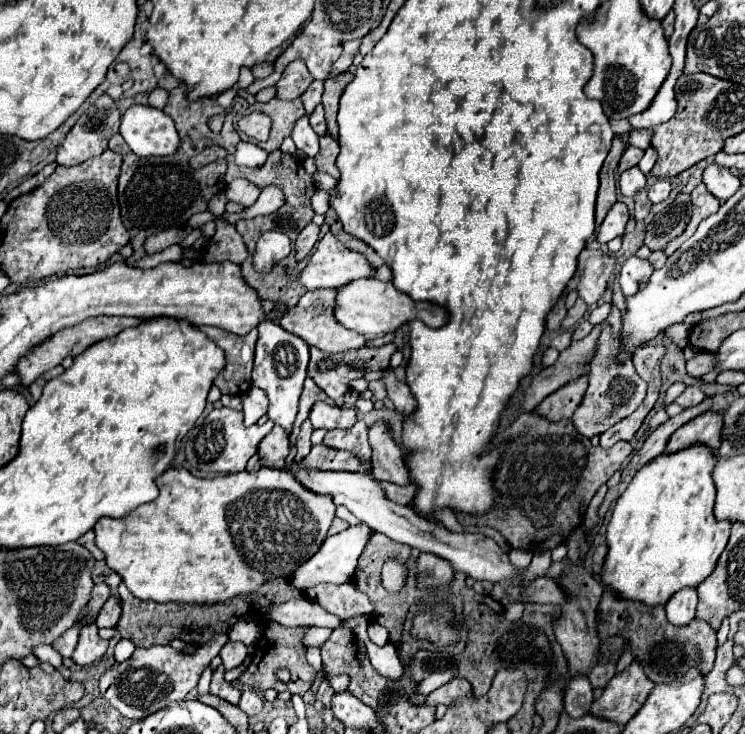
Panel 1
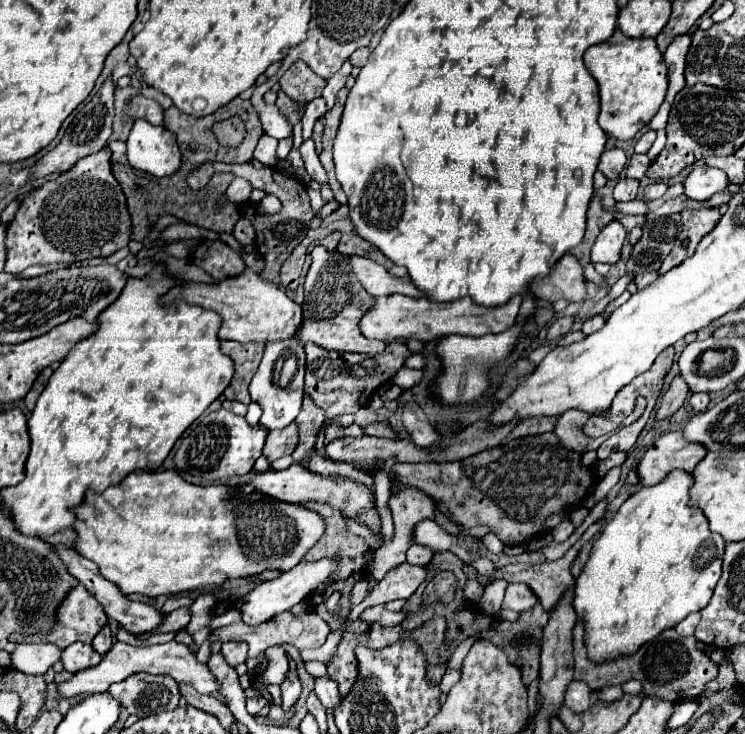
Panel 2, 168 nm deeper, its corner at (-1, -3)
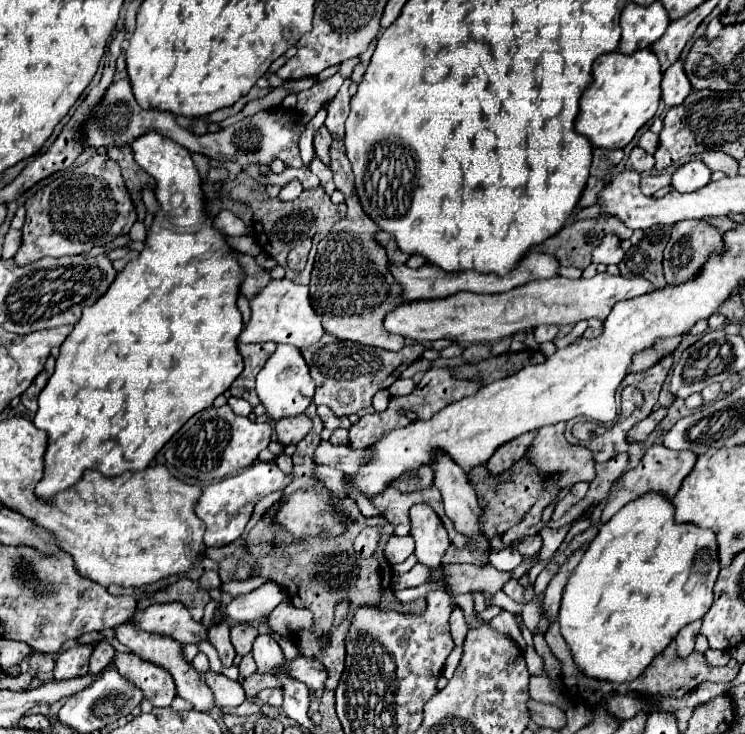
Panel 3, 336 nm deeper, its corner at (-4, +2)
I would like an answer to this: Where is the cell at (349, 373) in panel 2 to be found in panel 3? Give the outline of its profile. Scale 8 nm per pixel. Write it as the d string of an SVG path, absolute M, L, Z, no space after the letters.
M326 334L320 342L316 342L316 346L302 350L302 356L310 368L310 376L316 382L314 404L328 406L336 416L350 416L362 408L370 408L372 396L378 390L394 384L398 374L402 374L422 354L424 348L420 344L404 346L400 352L388 352L350 340L338 340L332 334Z

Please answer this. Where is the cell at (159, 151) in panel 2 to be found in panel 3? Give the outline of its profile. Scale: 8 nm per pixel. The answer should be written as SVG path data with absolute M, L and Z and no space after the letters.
M144 134L136 142L132 142L134 158L136 162L156 180L156 200L160 204L160 210L154 214L152 226L146 230L144 250L132 258L122 272L116 274L114 282L110 284L108 292L100 296L90 308L82 310L80 322L74 326L74 330L68 334L68 338L60 346L60 356L56 358L54 374L50 376L48 384L38 396L38 412L34 416L34 424L40 430L48 432L48 450L46 450L46 462L44 462L44 478L36 488L36 494L44 500L52 498L56 492L62 492L70 486L74 486L84 470L100 470L104 476L120 476L128 470L144 470L152 458L158 454L158 450L172 438L172 434L196 412L212 406L214 398L224 394L230 384L240 376L242 372L242 356L238 352L238 334L242 332L242 314L236 306L236 300L240 296L240 286L244 280L244 270L232 252L232 248L226 242L226 234L218 228L214 228L214 218L206 210L206 196L202 192L202 178L192 162L192 156L186 148L178 146L170 138L164 138L162 134Z

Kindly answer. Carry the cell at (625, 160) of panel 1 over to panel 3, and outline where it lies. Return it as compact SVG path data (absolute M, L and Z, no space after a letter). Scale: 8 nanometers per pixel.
M634 148L626 160L626 168L628 170L636 170L636 172L648 172L654 168L654 156L646 154L642 148Z

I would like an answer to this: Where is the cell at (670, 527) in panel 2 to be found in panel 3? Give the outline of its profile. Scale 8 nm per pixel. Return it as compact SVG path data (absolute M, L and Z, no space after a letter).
M648 494L648 498L638 498L636 502L630 502L628 506L624 506L620 512L614 514L614 518L610 518L600 528L598 536L592 540L588 552L584 554L584 558L580 560L576 570L570 574L570 578L564 586L558 624L560 624L560 634L566 640L578 670L586 678L596 678L596 680L608 680L608 682L620 682L620 684L628 682L628 680L636 680L644 672L644 668L656 658L656 654L660 654L660 650L664 650L676 638L680 628L684 628L686 624L690 624L694 620L700 620L710 610L712 588L714 588L714 582L718 578L718 572L720 572L720 560L718 560L718 554L716 554L714 532L698 528L694 524L676 524L674 522L674 506L668 498L656 498L656 494Z

